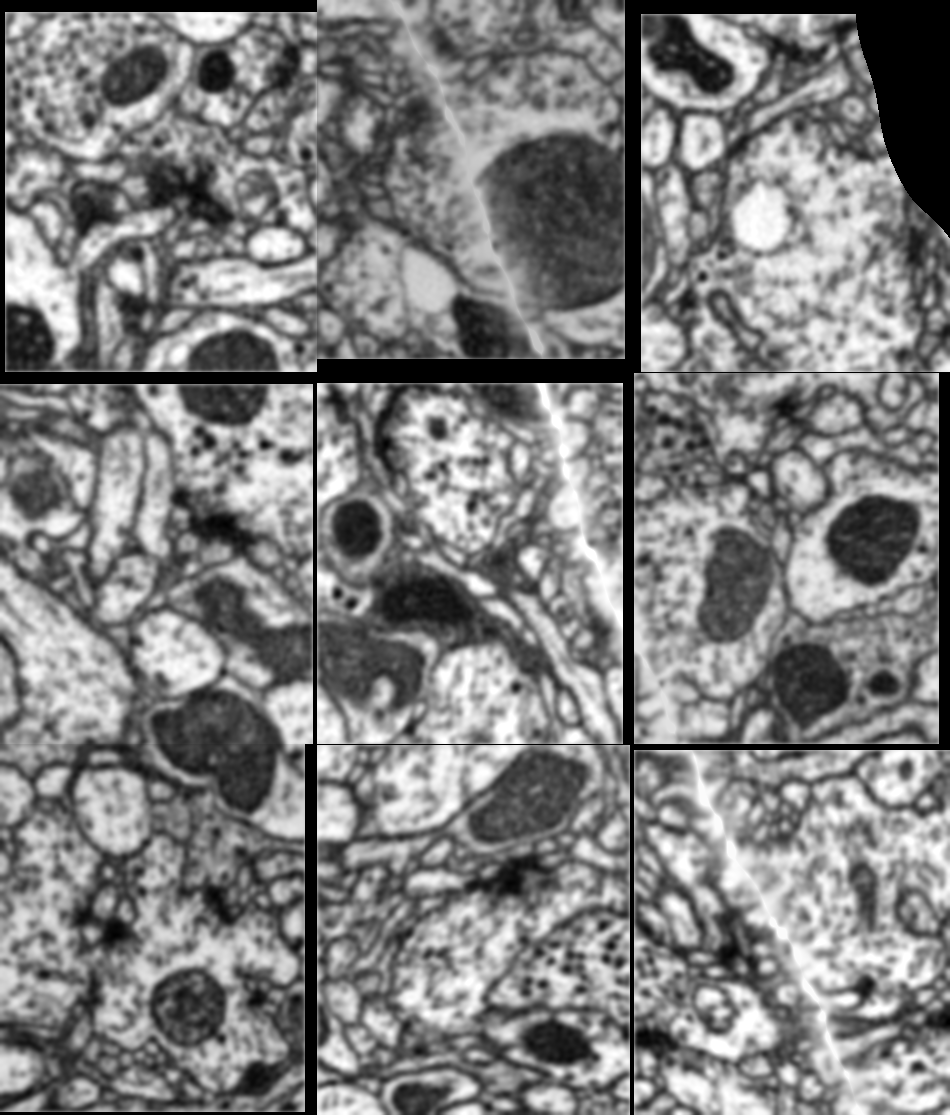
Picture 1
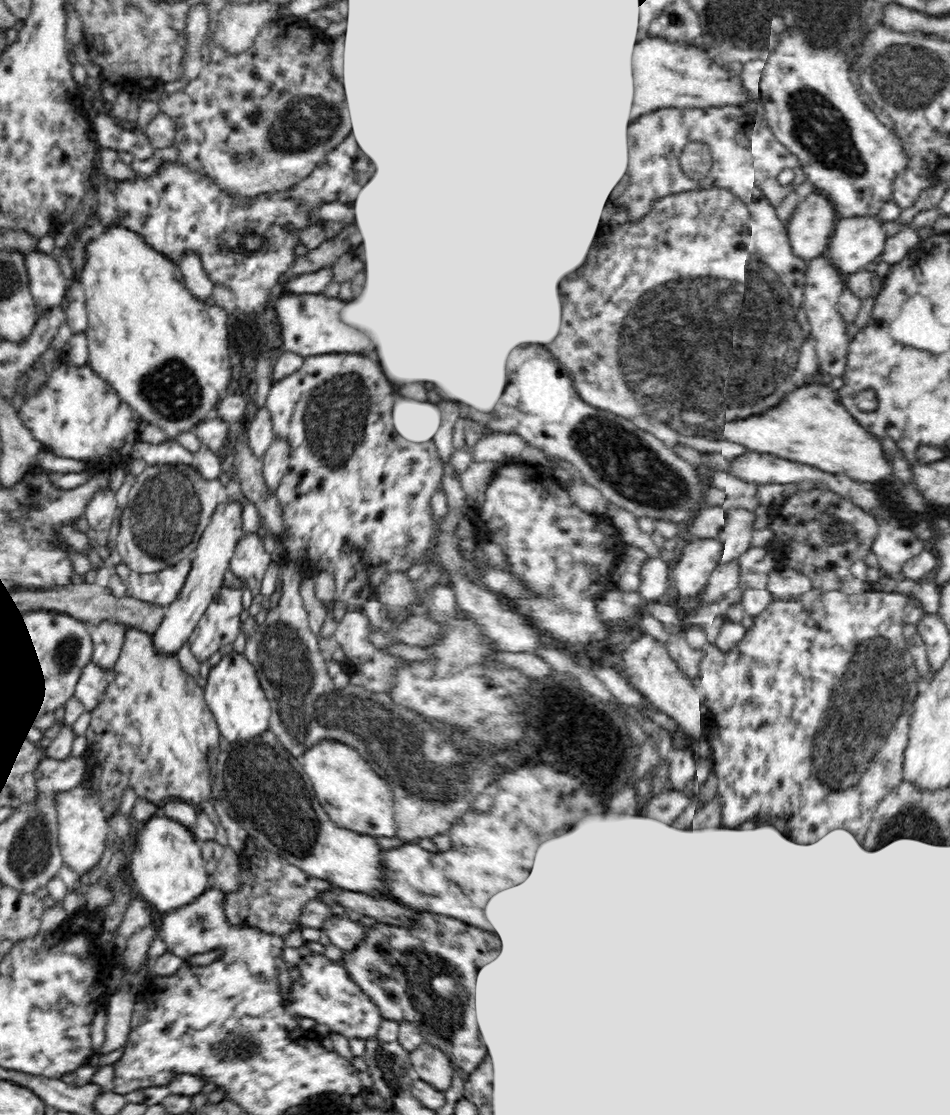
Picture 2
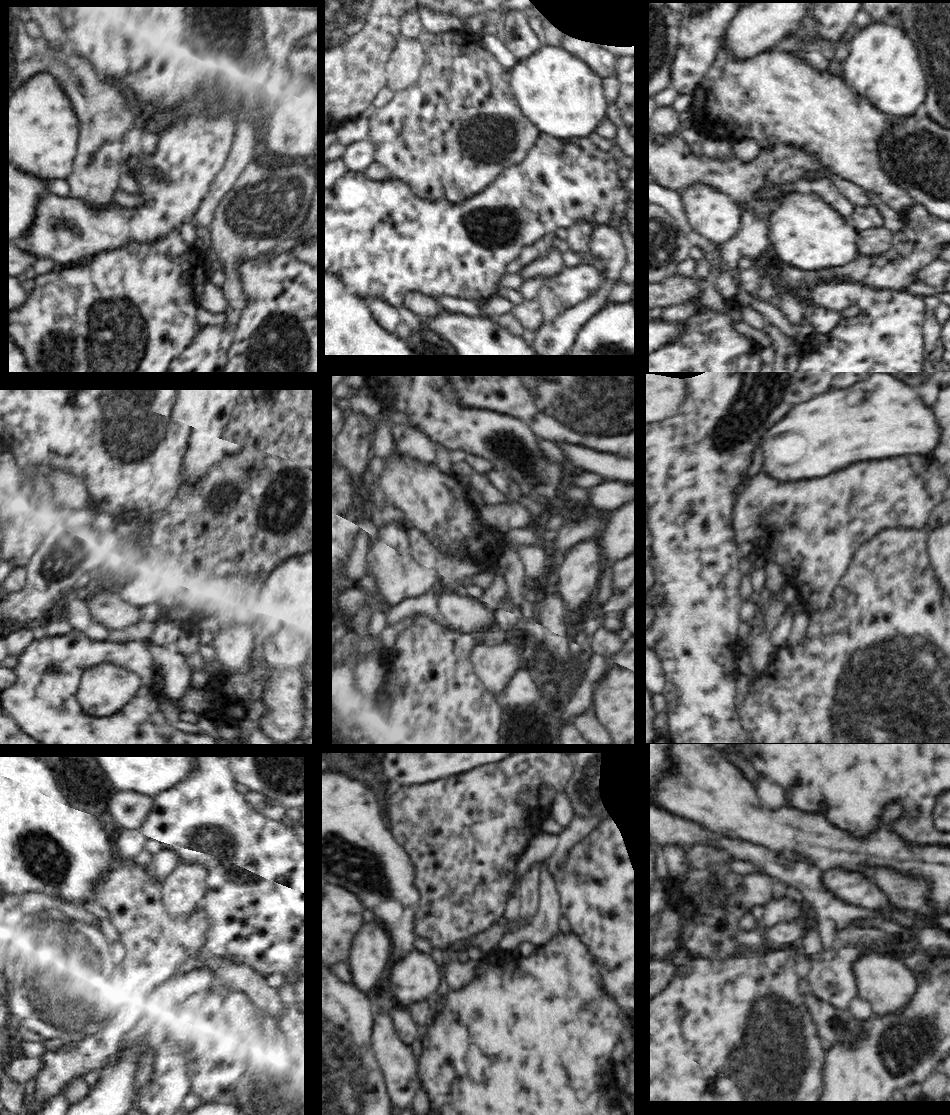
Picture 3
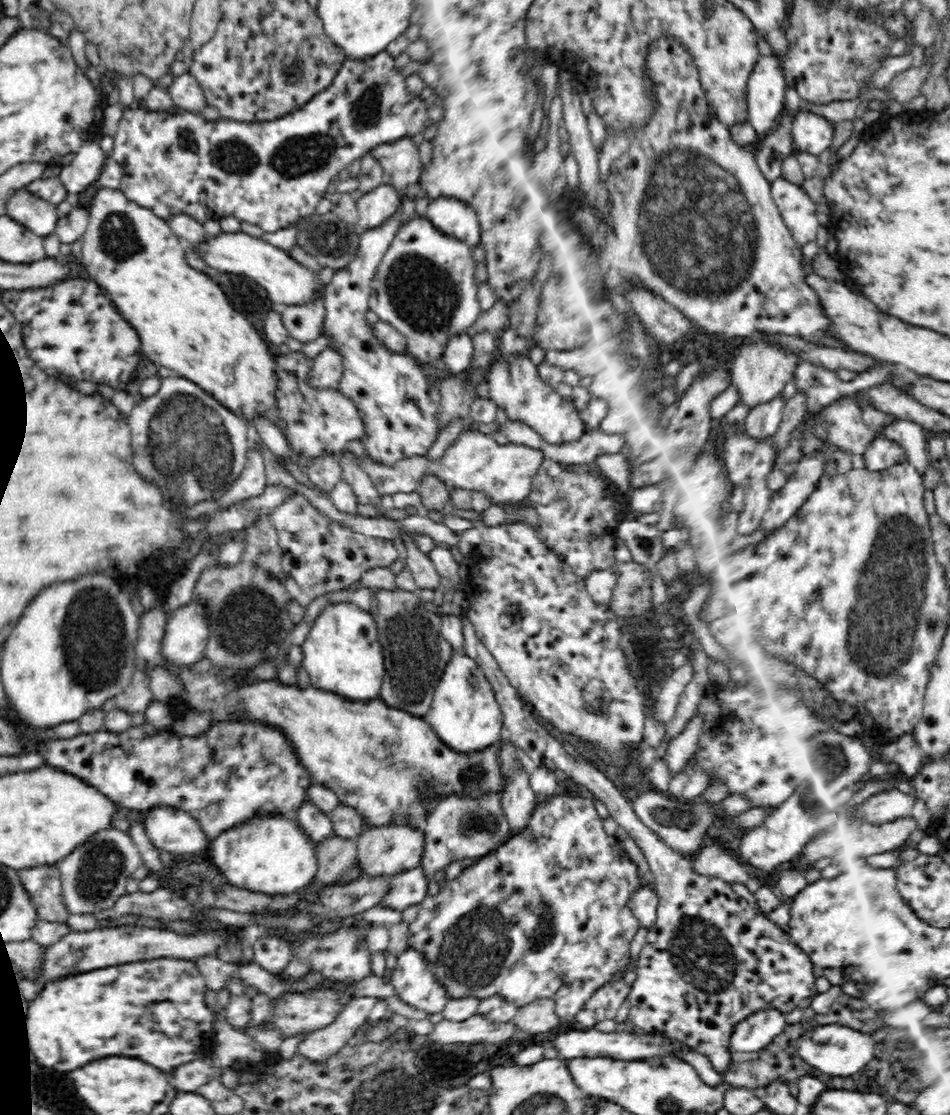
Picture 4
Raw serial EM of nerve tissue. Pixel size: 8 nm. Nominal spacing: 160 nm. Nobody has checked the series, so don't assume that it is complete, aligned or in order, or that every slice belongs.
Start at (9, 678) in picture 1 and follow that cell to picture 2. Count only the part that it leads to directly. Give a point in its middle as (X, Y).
(108, 638)

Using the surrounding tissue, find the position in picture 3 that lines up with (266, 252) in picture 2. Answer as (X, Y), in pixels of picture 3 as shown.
(451, 276)

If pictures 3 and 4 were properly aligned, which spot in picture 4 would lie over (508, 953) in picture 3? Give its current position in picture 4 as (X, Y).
(901, 113)

